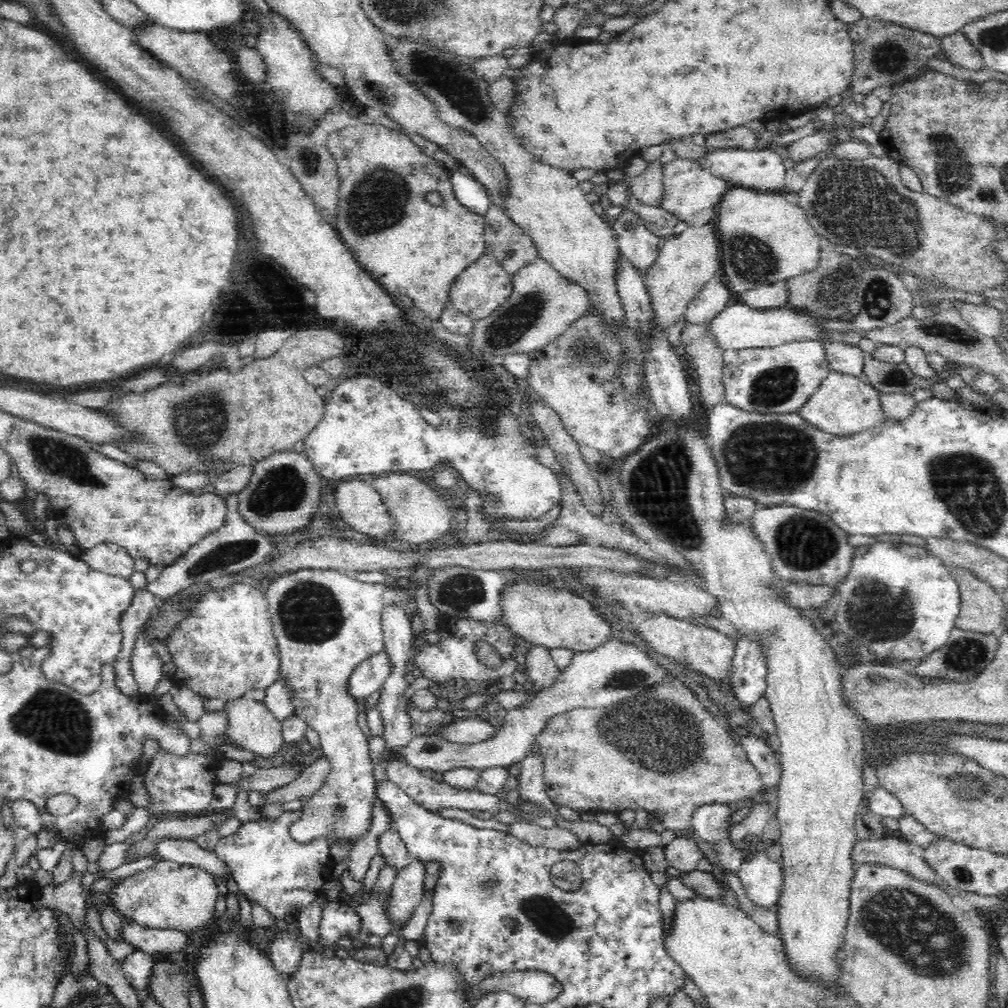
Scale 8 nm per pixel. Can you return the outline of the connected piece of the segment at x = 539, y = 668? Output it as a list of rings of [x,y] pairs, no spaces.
[[[529,644],[521,649],[520,657],[525,662],[528,678],[536,688],[550,688],[556,685],[562,671],[549,655],[549,649],[544,646]]]

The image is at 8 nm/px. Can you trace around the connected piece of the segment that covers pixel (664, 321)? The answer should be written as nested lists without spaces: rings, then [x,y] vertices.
[[[717,219],[702,226],[688,226],[684,232],[666,238],[659,249],[658,258],[652,264],[648,274],[643,277],[656,309],[658,325],[670,329],[678,318],[685,315],[689,302],[710,280],[718,276],[722,266],[720,262],[720,238],[717,232]]]

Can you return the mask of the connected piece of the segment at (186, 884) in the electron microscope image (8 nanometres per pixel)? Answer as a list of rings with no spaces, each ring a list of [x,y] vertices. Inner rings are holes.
[[[160,858],[151,867],[120,880],[106,891],[110,905],[131,924],[142,928],[198,932],[209,926],[218,902],[218,884],[213,874],[196,865]]]

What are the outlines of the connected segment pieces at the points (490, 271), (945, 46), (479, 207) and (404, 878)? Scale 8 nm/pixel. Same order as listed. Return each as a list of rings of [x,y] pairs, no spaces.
[[[484,254],[476,259],[468,268],[465,268],[450,285],[449,303],[465,314],[470,320],[475,321],[494,312],[501,304],[510,298],[513,291],[511,274],[506,272],[499,261],[491,254]]]
[[[960,31],[941,37],[941,50],[952,64],[966,70],[982,70],[985,64],[981,52],[974,48]]]
[[[452,171],[449,176],[456,200],[472,212],[472,215],[484,217],[488,212],[490,200],[485,188],[478,184],[468,172]]]
[[[410,859],[398,872],[391,888],[390,908],[386,914],[397,932],[410,920],[424,894],[426,861]]]

